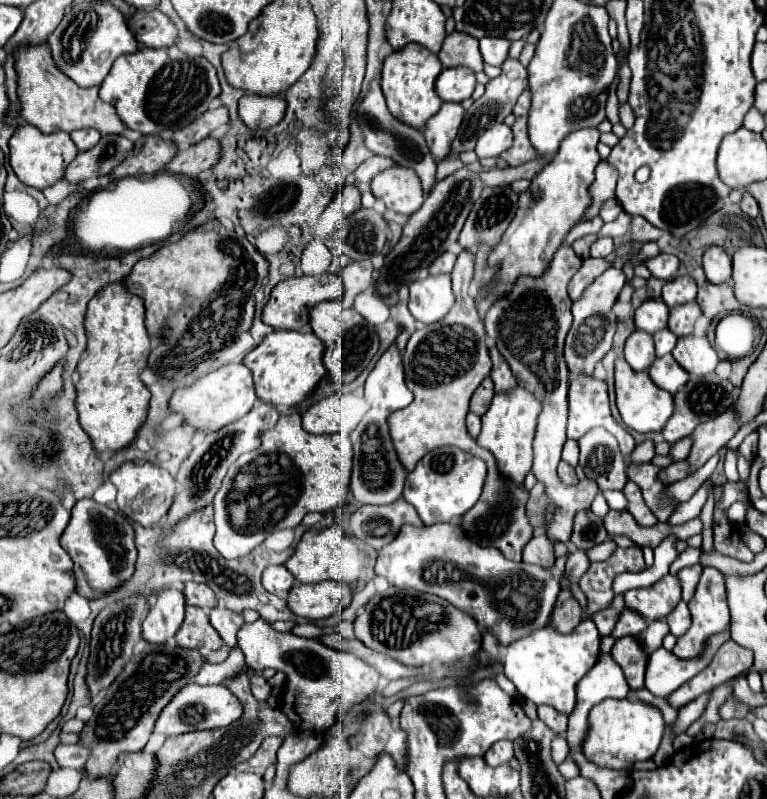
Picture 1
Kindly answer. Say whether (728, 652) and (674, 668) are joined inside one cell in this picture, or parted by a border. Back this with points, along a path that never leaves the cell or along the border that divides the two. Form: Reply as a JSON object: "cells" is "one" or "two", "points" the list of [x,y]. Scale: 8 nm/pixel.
{"cells":"two","points":[[665,698],[668,698],[668,695],[674,693],[678,687],[681,687],[703,671],[710,664],[721,645],[731,640]]}

